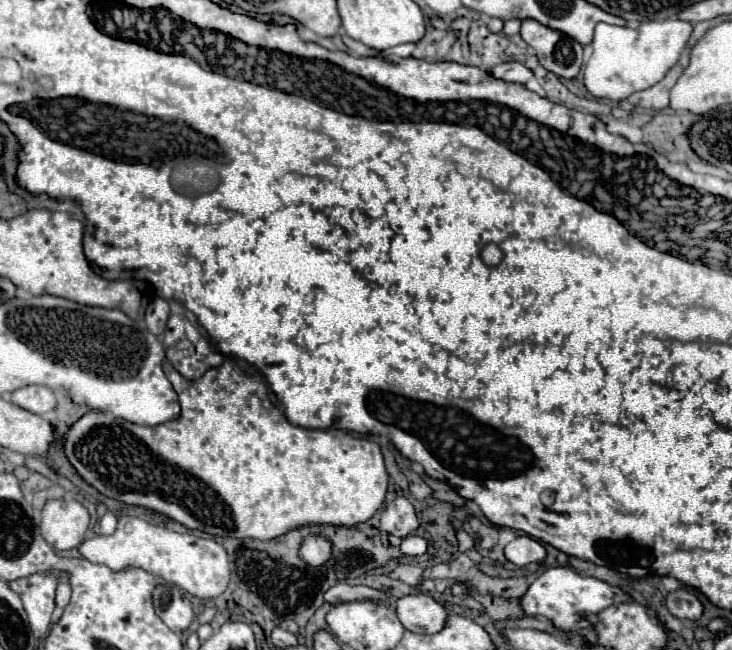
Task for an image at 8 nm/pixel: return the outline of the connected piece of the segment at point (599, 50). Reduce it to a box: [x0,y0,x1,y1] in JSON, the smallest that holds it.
[585,15,695,101]

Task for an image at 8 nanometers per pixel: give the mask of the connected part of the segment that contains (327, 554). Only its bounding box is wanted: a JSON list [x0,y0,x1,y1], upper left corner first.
[299,535,331,567]

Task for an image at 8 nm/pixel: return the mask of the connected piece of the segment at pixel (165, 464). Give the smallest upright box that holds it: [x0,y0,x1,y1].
[63,357,387,541]

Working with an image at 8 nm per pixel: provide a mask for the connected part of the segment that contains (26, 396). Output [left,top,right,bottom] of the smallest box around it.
[13,385,55,415]

